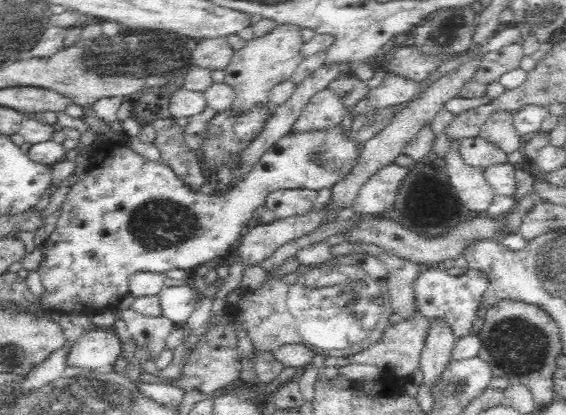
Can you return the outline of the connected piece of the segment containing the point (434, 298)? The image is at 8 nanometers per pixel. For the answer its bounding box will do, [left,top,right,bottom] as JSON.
[412,268,489,339]

